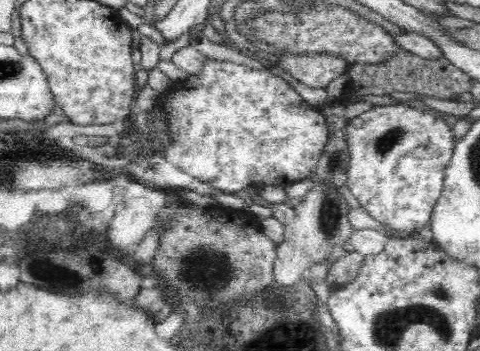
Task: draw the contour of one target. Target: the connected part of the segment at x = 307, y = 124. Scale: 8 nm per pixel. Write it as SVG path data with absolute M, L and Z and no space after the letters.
M206 60L197 73L190 75L185 80L174 83L156 101L159 110L165 116L166 127L169 127L170 134L170 144L166 148L162 148L160 155L168 160L168 162L175 164L180 170L186 172L186 174L191 174L194 178L199 178L202 182L209 184L218 191L234 193L250 185L264 186L276 182L278 186L282 186L282 184L286 186L286 184L304 180L304 178L308 178L308 174L312 174L312 170L315 170L316 162L318 162L329 138L329 128L327 127L324 115L318 114L314 110L315 106L302 99L302 96L296 93L284 79L270 73L270 70L255 70L254 68L249 68L242 64L234 64L234 62L230 61Z

